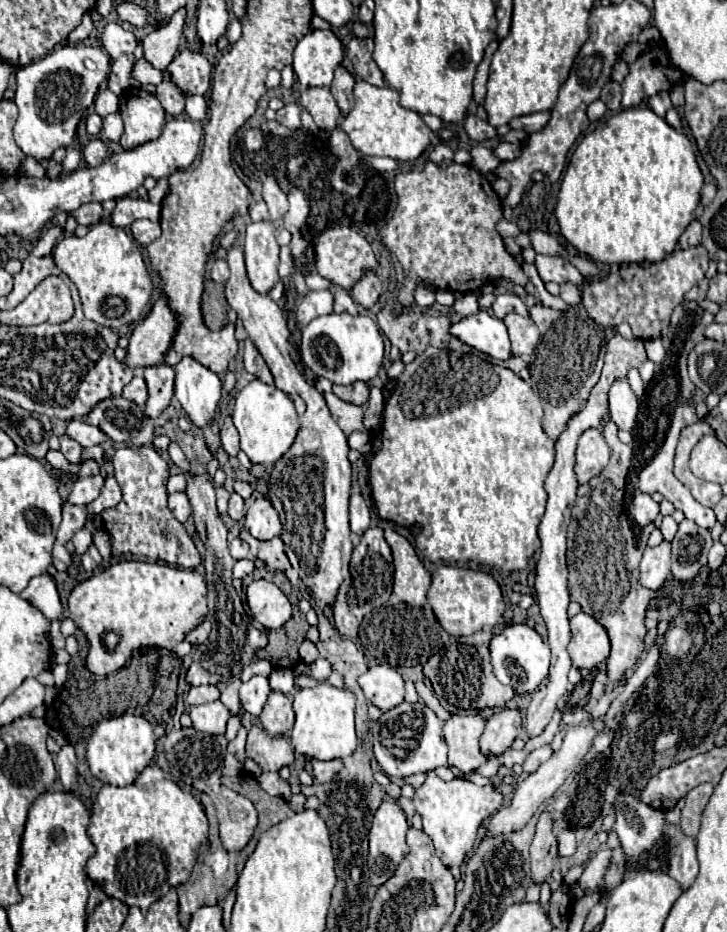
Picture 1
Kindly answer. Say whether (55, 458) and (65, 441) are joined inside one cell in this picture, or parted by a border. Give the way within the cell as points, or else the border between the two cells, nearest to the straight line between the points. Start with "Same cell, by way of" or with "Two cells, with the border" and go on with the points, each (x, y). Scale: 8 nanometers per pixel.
Two cells, with the border (59, 450), (64, 454), (64, 457), (66, 457), (66, 459), (70, 461), (70, 463), (82, 462)

